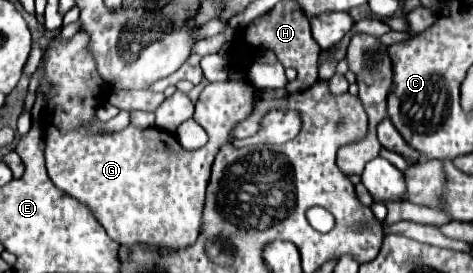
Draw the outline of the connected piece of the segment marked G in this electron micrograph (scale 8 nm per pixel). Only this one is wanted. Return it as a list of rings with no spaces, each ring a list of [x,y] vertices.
[[[76,34],[72,40],[64,42],[64,78],[48,78],[46,86],[50,90],[50,104],[46,118],[46,168],[50,180],[62,192],[88,204],[90,210],[100,220],[100,224],[104,226],[104,230],[108,232],[108,236],[118,244],[126,246],[148,244],[168,250],[180,250],[192,246],[202,226],[202,210],[210,178],[210,166],[220,146],[230,138],[230,130],[252,112],[250,84],[246,80],[226,80],[226,82],[212,82],[204,88],[194,112],[194,120],[200,126],[212,126],[212,132],[208,134],[210,136],[208,144],[200,150],[186,150],[172,134],[156,128],[142,130],[136,126],[128,126],[122,132],[100,136],[90,136],[82,128],[88,122],[88,118],[94,118],[96,106],[102,104],[110,94],[108,86],[104,84],[86,84],[86,34]]]

